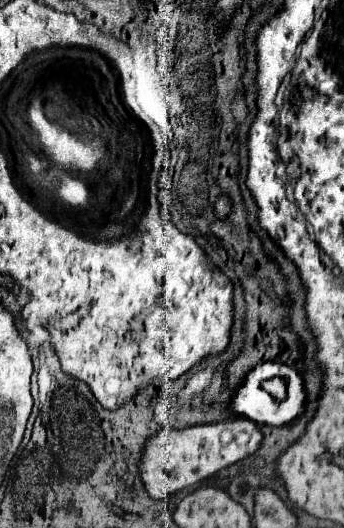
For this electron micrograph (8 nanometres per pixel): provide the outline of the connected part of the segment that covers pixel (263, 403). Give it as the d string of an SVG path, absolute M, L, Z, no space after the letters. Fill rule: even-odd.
M273 360L261 362L251 372L247 372L247 376L243 378L239 388L233 392L233 396L227 402L227 410L231 414L241 416L241 418L249 418L249 420L253 420L257 424L269 424L269 426L283 426L283 424L291 422L293 418L297 418L303 412L303 406L305 406L305 392L303 392L301 374L295 368L285 366L281 362L273 362ZM269 378L285 378L287 380L285 400L277 402L271 394L267 394L267 390L263 388L263 380L269 380Z

